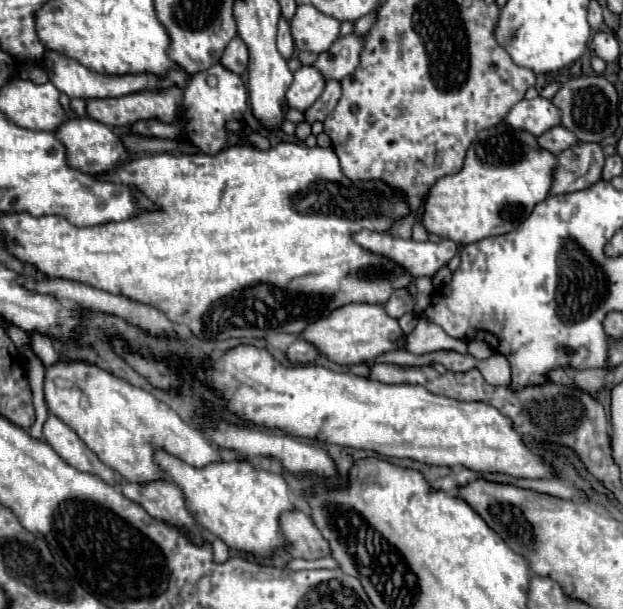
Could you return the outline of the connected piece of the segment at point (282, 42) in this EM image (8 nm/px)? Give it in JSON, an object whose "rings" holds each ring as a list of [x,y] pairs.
{"rings":[[[280,19],[280,23],[278,23],[278,51],[286,59],[290,59],[292,53],[294,53],[294,43],[292,43],[290,27],[288,27],[288,21],[286,19]]]}

